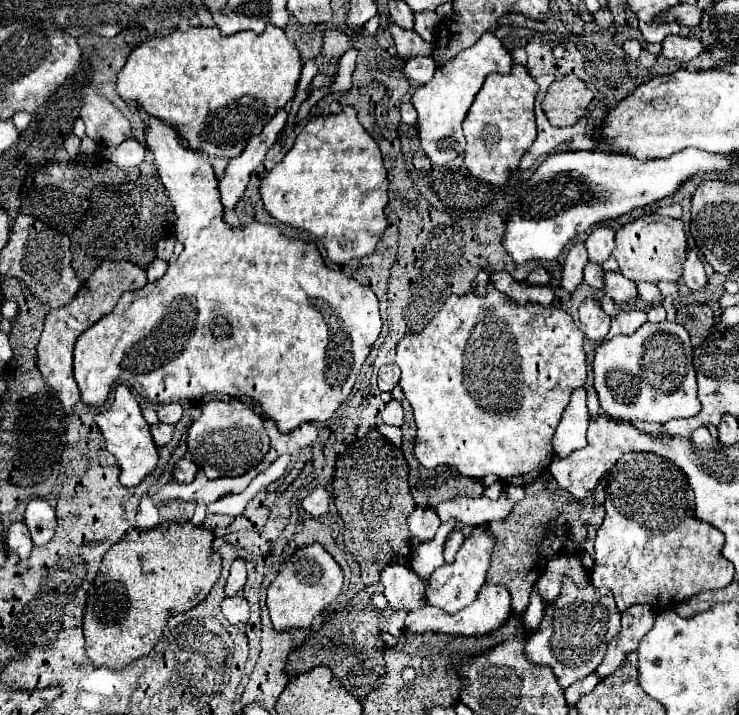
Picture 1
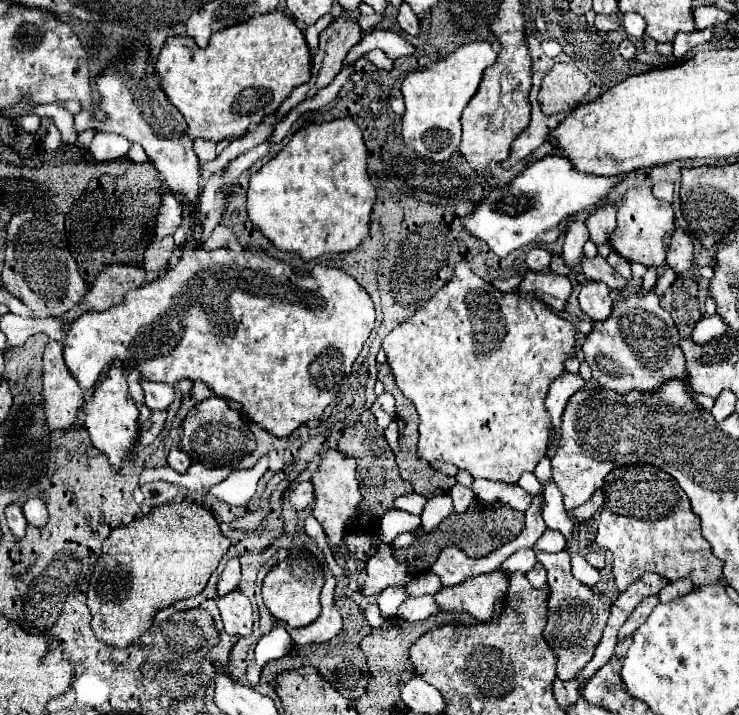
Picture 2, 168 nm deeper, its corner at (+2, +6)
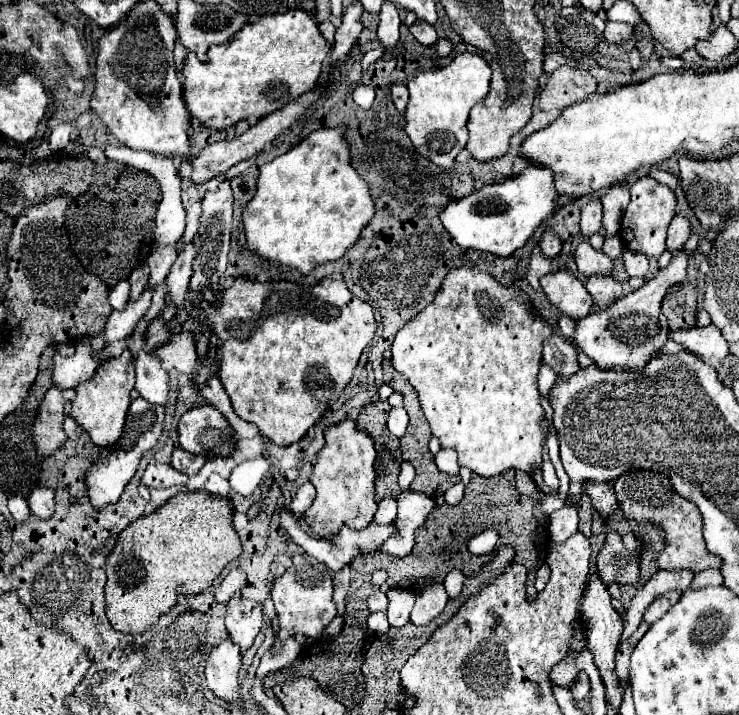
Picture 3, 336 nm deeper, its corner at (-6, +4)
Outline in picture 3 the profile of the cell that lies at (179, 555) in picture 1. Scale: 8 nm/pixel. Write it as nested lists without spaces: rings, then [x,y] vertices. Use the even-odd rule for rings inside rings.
[[[204,490],[182,492],[170,498],[150,516],[134,520],[118,534],[118,542],[108,556],[106,572],[106,612],[112,626],[120,632],[140,634],[148,630],[162,614],[166,614],[180,594],[200,594],[212,586],[224,566],[242,552],[240,538],[232,526],[232,504],[224,496],[212,496]]]

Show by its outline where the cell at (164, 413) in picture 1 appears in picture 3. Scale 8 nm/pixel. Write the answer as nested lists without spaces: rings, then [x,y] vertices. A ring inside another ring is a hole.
[[[140,350],[136,360],[134,390],[150,404],[166,404],[168,400],[168,372],[160,368],[160,358],[152,352]]]

